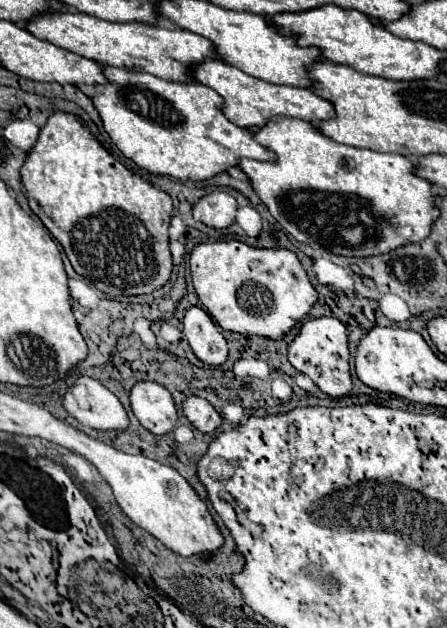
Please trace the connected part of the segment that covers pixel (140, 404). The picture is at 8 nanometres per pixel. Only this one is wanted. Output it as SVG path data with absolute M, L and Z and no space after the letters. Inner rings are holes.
M138 382L130 390L130 406L140 424L156 436L168 434L176 426L172 394L156 382Z

